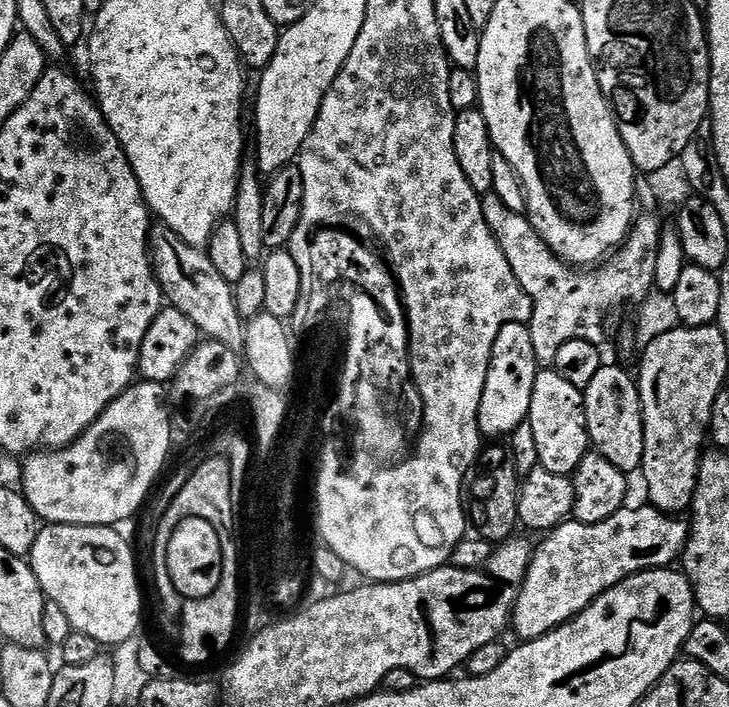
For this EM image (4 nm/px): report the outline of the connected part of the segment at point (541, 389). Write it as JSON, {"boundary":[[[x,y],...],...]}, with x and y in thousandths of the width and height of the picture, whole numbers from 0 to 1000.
{"boundary":[[[761,523],[737,525],[735,539],[730,543],[722,605],[733,620],[733,645],[739,661],[754,665],[754,670],[783,675],[797,648],[808,644],[809,624],[797,550],[782,546],[782,540],[776,540]]]}

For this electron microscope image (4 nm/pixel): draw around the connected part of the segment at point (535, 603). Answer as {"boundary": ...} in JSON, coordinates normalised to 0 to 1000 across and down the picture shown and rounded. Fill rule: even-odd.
{"boundary":[[[857,716],[819,741],[796,741],[787,733],[781,734],[745,760],[739,771],[734,771],[730,793],[719,812],[719,820],[708,839],[708,854],[700,870],[701,893],[708,893],[708,905],[717,908],[743,902],[759,894],[768,883],[786,877],[802,857],[819,849],[827,837],[837,835],[877,809],[888,809],[897,803],[915,803],[934,791],[938,771],[942,768],[945,743],[926,728],[905,724],[901,719],[882,716],[866,719]]]}

